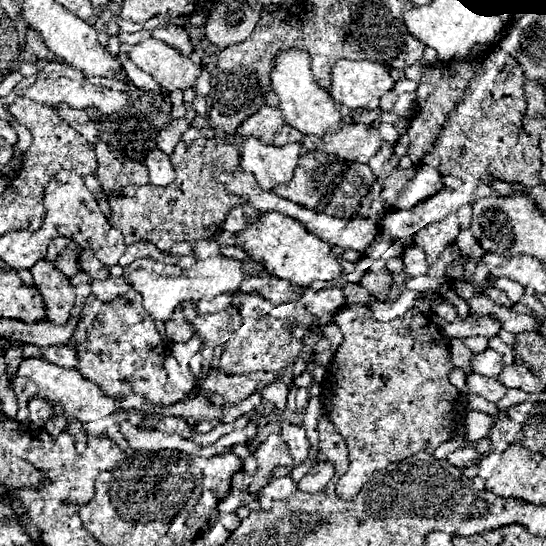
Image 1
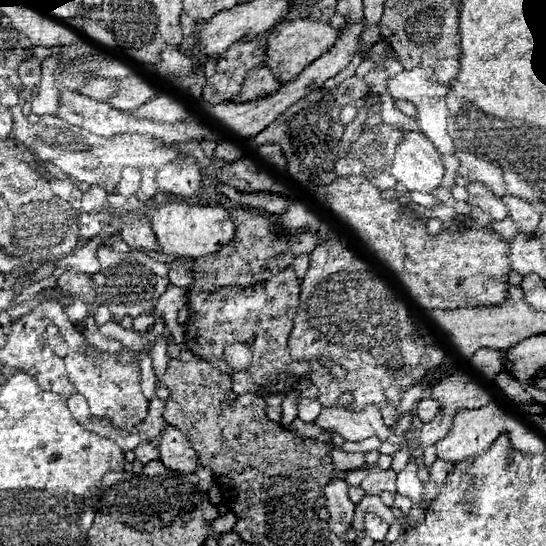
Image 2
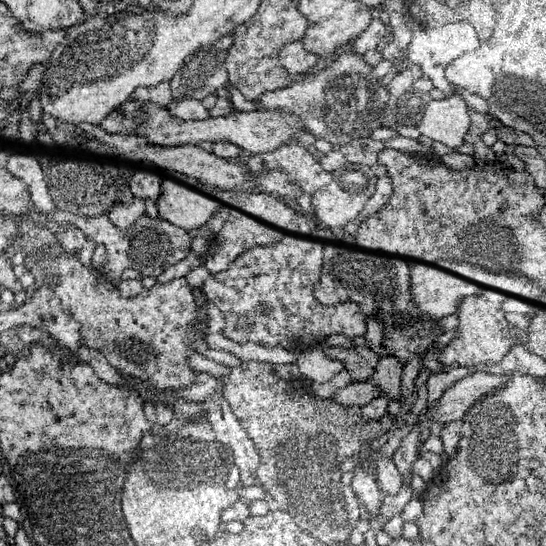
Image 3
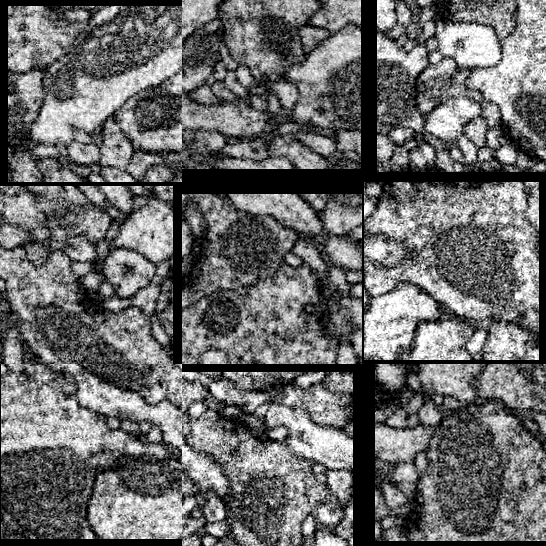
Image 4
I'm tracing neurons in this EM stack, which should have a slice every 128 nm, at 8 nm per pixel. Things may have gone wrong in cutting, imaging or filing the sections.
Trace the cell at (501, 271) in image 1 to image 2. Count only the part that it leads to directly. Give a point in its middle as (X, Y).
(525, 251)

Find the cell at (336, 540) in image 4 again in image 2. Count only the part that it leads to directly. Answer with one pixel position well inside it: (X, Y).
(337, 492)

